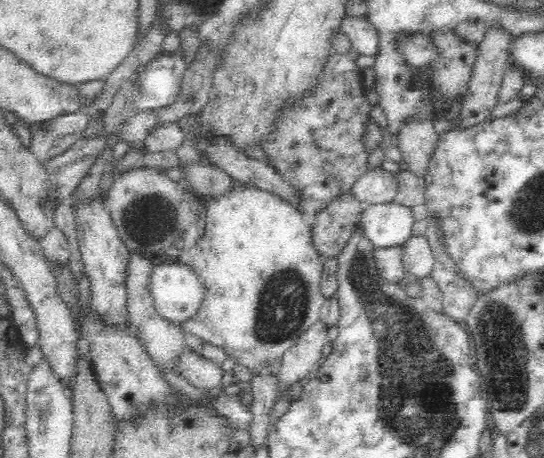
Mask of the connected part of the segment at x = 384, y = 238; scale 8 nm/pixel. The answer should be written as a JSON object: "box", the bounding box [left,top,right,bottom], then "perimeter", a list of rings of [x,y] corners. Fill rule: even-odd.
{"box":[356,201,414,248],"perimeter":[[[391,201],[366,205],[356,226],[365,229],[376,247],[389,248],[402,246],[412,235],[414,222],[411,207]]]}

